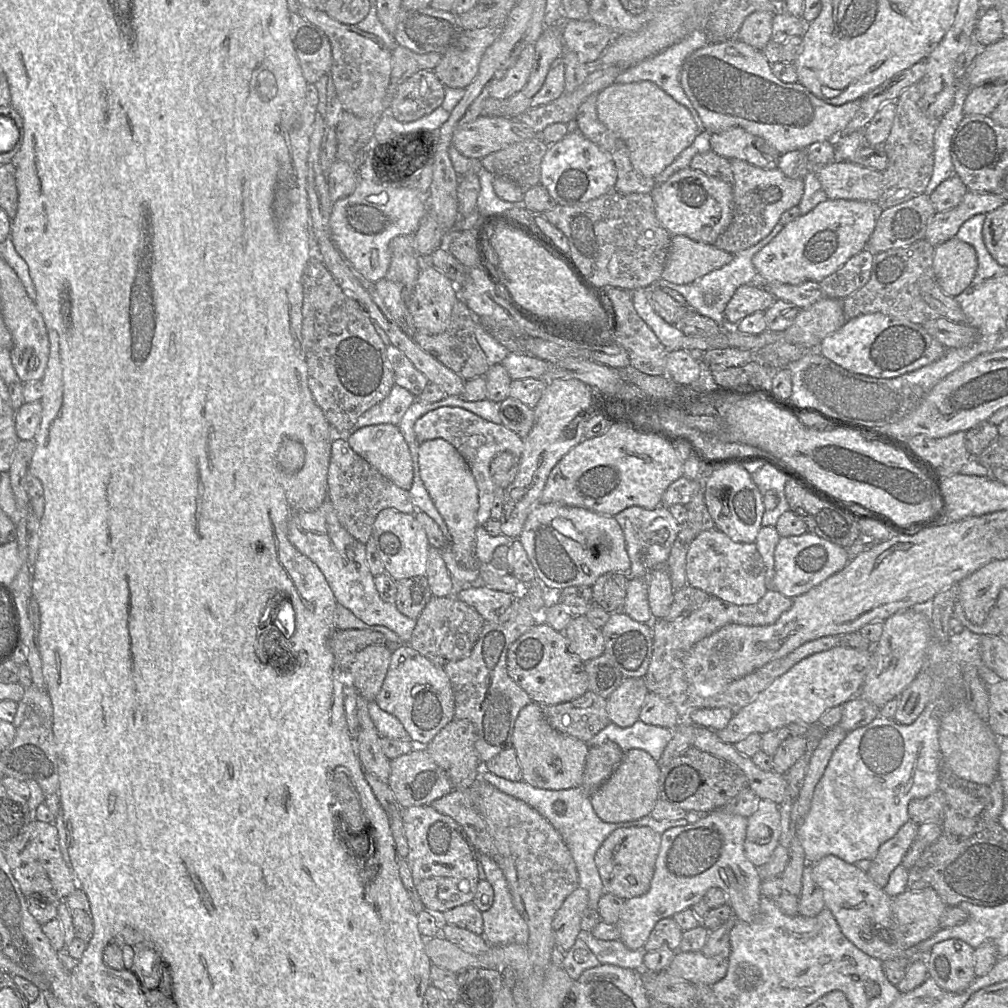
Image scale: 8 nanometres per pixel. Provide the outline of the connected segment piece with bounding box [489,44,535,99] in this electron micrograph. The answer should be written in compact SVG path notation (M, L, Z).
M534 44L527 45L515 63L490 88L489 96L506 99L519 92L527 83L534 63Z

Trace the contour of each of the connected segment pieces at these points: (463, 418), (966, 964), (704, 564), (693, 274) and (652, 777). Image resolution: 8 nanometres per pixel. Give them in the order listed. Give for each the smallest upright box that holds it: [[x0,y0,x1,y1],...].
[[414,407,523,526],[926,939,976,992],[685,529,767,605],[661,235,734,285],[590,750,660,823]]

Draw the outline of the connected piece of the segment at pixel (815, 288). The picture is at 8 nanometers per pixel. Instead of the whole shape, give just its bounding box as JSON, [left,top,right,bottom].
[763,282,824,310]

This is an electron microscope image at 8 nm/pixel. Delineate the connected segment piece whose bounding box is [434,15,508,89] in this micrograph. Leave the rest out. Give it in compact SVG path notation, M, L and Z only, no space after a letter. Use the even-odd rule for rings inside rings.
M508 15L495 16L483 27L465 30L464 48L442 56L434 69L445 87L466 88L474 80L485 50L502 34Z

